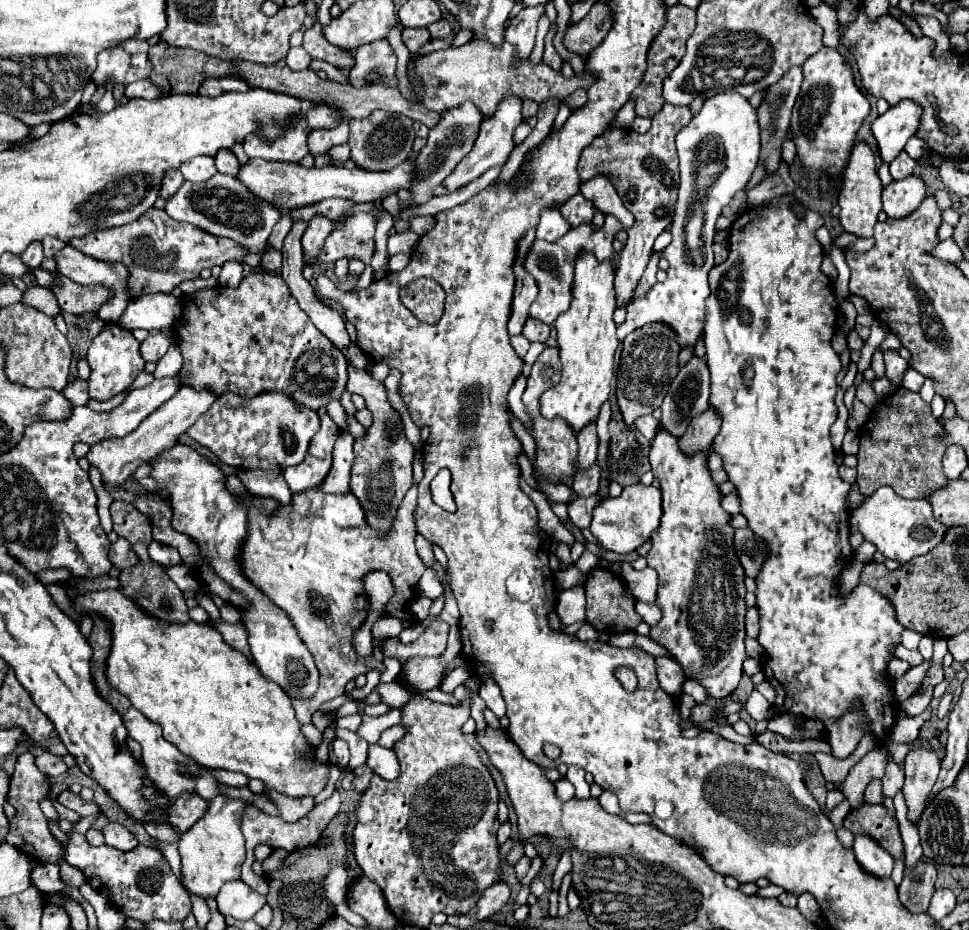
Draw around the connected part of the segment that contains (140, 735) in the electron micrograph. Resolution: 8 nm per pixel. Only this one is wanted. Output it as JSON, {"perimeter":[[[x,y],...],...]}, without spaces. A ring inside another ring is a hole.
{"perimeter":[[[128,708],[128,712],[126,712],[122,718],[124,718],[124,724],[126,724],[126,728],[128,728],[130,738],[136,740],[136,742],[142,746],[142,762],[144,762],[144,766],[146,766],[146,770],[148,770],[148,778],[154,782],[154,786],[156,786],[160,792],[164,792],[170,800],[176,800],[182,790],[194,790],[194,780],[192,780],[192,778],[184,778],[184,776],[180,774],[178,762],[186,762],[186,770],[192,772],[192,774],[198,774],[202,768],[196,766],[192,758],[188,758],[188,756],[184,756],[180,750],[176,750],[176,746],[168,744],[168,742],[162,738],[162,728],[156,726],[154,722],[150,722],[144,714],[140,714],[140,710]]]}

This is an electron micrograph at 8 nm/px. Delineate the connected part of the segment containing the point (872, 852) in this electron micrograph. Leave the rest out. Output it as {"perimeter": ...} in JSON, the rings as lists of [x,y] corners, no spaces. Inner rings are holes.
{"perimeter":[[[856,836],[854,838],[854,858],[860,868],[876,878],[890,878],[894,860],[892,856],[878,846],[870,836]]]}

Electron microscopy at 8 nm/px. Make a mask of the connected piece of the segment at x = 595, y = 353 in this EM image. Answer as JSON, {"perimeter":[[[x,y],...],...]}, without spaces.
{"perimeter":[[[582,254],[576,262],[574,276],[574,300],[568,312],[556,318],[558,348],[562,362],[562,378],[556,386],[540,396],[542,418],[562,418],[572,426],[572,432],[580,432],[584,426],[598,418],[600,406],[608,400],[612,380],[612,360],[618,348],[616,324],[612,314],[616,310],[614,292],[614,266],[610,262],[598,262],[592,254]]]}

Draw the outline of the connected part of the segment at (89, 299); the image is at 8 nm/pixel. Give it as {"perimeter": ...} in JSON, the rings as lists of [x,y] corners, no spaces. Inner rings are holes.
{"perimeter":[[[58,272],[50,290],[54,292],[60,310],[76,316],[84,312],[98,312],[100,306],[112,298],[112,290],[104,290],[104,286],[80,286]]]}

